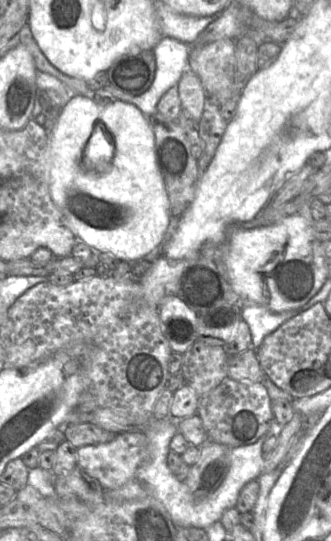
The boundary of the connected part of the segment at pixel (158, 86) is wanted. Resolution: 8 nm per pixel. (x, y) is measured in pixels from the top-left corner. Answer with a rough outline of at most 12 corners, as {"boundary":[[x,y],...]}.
{"boundary":[[161,37],[153,48],[155,75],[142,94],[128,95],[109,82],[116,100],[133,104],[149,120],[163,94],[178,85],[190,45]]}

